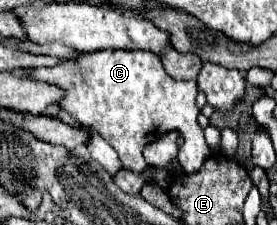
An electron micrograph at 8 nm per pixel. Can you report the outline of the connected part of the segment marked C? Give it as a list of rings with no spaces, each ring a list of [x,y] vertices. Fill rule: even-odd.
[[[105,49],[81,53],[75,59],[61,59],[55,67],[25,69],[23,75],[33,81],[61,87],[65,97],[59,101],[59,109],[69,113],[79,125],[97,131],[117,151],[125,169],[141,173],[148,165],[143,157],[143,147],[167,131],[179,131],[185,139],[177,155],[185,174],[198,171],[211,155],[203,137],[203,127],[197,123],[197,83],[175,81],[169,77],[161,59],[151,51]]]

